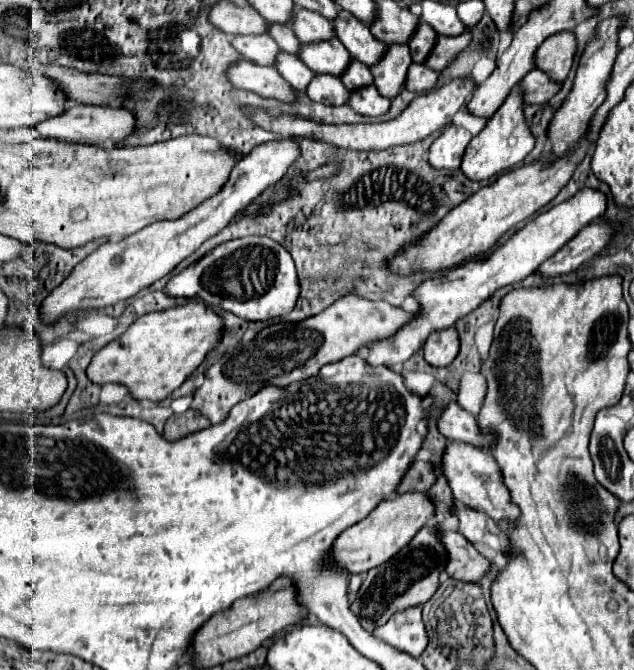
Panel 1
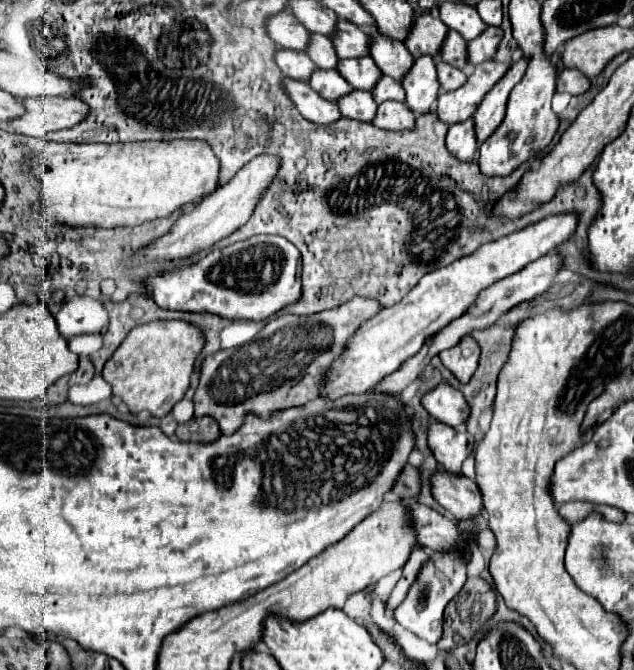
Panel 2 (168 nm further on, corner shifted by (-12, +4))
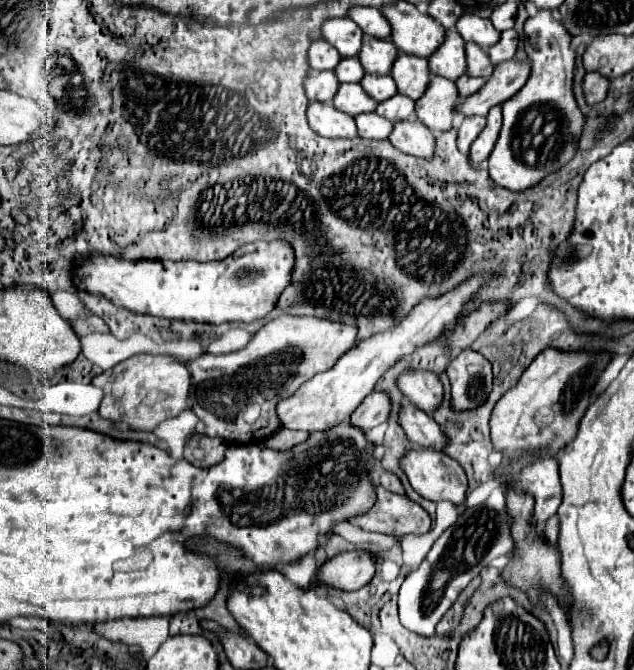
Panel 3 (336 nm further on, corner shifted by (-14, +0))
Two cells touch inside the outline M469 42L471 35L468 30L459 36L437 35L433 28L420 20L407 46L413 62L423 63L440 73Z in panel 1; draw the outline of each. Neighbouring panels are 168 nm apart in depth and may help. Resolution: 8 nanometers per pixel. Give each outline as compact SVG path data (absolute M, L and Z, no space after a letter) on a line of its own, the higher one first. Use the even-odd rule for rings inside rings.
M419 21L412 37L409 37L407 46L413 62L423 63L429 49L433 48L437 38L436 31L423 21Z
M468 30L459 36L437 35L433 48L429 49L423 64L440 73L469 42L471 42L471 35Z

